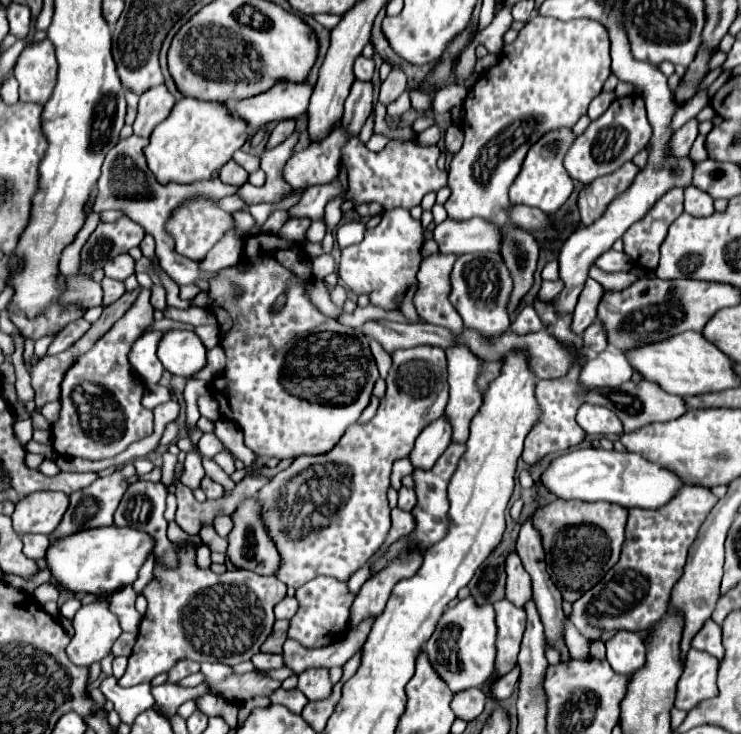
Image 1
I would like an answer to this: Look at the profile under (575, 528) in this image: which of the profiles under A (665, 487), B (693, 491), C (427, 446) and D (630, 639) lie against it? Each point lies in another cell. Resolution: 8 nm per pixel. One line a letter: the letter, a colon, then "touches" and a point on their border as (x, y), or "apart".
A: touches (595, 500)
B: touches (613, 565)
C: apart
D: apart

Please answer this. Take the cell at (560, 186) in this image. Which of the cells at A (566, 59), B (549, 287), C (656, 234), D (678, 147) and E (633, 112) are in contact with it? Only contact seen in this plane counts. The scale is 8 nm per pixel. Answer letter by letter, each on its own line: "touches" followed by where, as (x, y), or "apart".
A: touches (525, 157)
B: apart
C: apart
D: apart
E: touches (565, 157)

